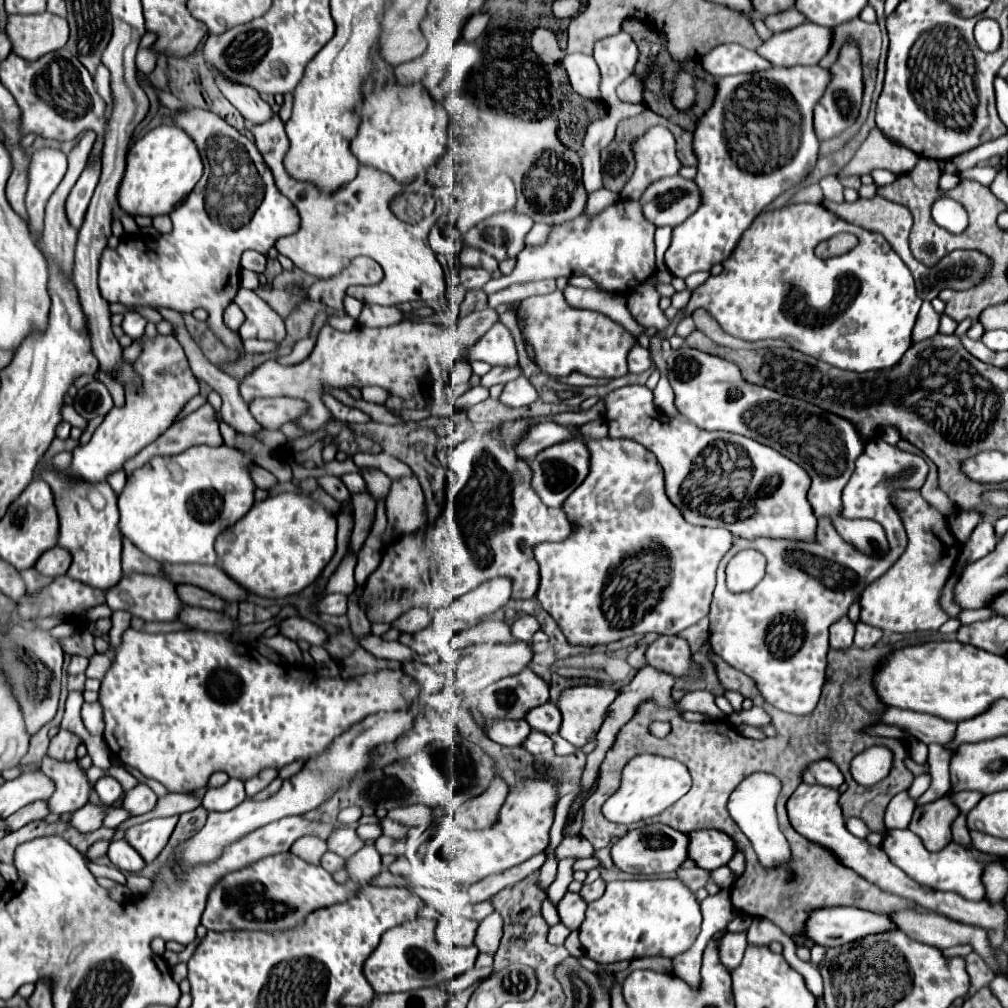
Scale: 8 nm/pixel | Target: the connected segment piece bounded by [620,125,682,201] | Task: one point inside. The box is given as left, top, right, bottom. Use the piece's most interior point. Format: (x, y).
(656, 158)

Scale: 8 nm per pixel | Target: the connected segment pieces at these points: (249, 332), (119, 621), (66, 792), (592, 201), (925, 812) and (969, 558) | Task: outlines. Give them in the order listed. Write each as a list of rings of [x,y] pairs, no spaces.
[[[238,289],[234,303],[246,315],[246,321],[238,329],[242,341],[244,339],[274,339],[280,343],[284,339],[286,328],[282,317],[254,291]]]
[[[114,611],[112,613],[112,629],[110,629],[110,641],[112,641],[112,647],[116,647],[120,643],[120,637],[124,633],[124,629],[130,627],[130,621],[132,621],[132,613],[128,611]]]
[[[50,757],[42,759],[42,773],[54,781],[54,793],[46,801],[50,813],[64,815],[72,813],[88,803],[88,779],[76,761],[52,761]]]
[[[600,189],[596,193],[590,193],[588,195],[588,203],[586,203],[586,213],[594,215],[594,213],[602,211],[604,207],[612,205],[616,199],[618,199],[618,195],[612,193],[612,191],[608,191],[608,189]]]
[[[942,797],[932,803],[918,805],[908,827],[916,831],[928,851],[940,851],[952,841],[950,825],[956,817],[958,807],[950,801],[950,797]]]
[[[978,523],[978,527],[972,531],[968,543],[964,543],[962,547],[962,553],[958,557],[958,563],[956,563],[956,571],[960,571],[960,567],[966,567],[982,557],[986,557],[994,547],[996,547],[998,539],[994,535],[994,527],[992,523]]]

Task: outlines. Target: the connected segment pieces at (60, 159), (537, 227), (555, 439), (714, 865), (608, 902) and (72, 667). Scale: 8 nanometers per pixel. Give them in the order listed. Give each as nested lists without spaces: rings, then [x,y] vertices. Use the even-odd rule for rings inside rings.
[[[42,147],[34,151],[26,205],[28,215],[32,217],[32,225],[36,225],[36,229],[42,229],[44,205],[58,187],[58,183],[62,181],[64,173],[66,173],[66,155],[60,149]]]
[[[534,223],[532,231],[528,233],[528,245],[544,243],[546,241],[546,233],[548,233],[548,227],[544,223]]]
[[[536,421],[524,433],[524,437],[516,443],[516,455],[518,455],[518,459],[528,461],[540,449],[546,449],[548,445],[554,445],[554,443],[560,443],[566,439],[570,439],[570,433],[566,427],[556,425],[554,421]]]
[[[718,829],[692,831],[690,833],[690,859],[696,861],[698,867],[714,871],[734,857],[736,845],[730,835]]]
[[[680,879],[612,881],[598,901],[588,903],[586,919],[580,925],[580,943],[584,953],[600,965],[646,955],[674,957],[694,943],[700,923],[700,905]]]
[[[72,655],[72,661],[68,665],[68,675],[78,675],[78,673],[84,673],[88,667],[88,659],[86,657],[80,657],[80,655]]]

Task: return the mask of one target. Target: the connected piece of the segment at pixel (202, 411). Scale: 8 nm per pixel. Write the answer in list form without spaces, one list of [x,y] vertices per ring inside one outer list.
[[[210,403],[202,405],[198,411],[190,413],[180,423],[174,423],[154,443],[150,443],[136,457],[126,461],[124,471],[126,475],[130,475],[132,471],[136,471],[136,467],[142,467],[156,455],[178,455],[194,445],[210,445],[210,447],[222,445],[216,411]]]

